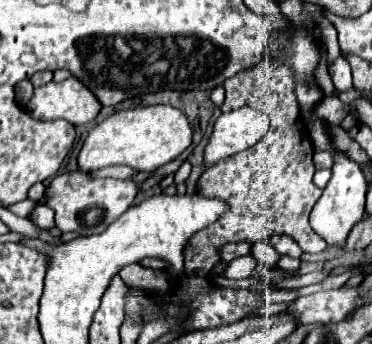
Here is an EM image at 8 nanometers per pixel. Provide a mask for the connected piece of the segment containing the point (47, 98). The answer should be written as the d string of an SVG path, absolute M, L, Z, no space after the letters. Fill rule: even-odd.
M68 77L62 83L50 81L34 89L28 103L28 113L34 119L66 119L72 125L94 121L100 109L102 105L94 93L76 77Z

